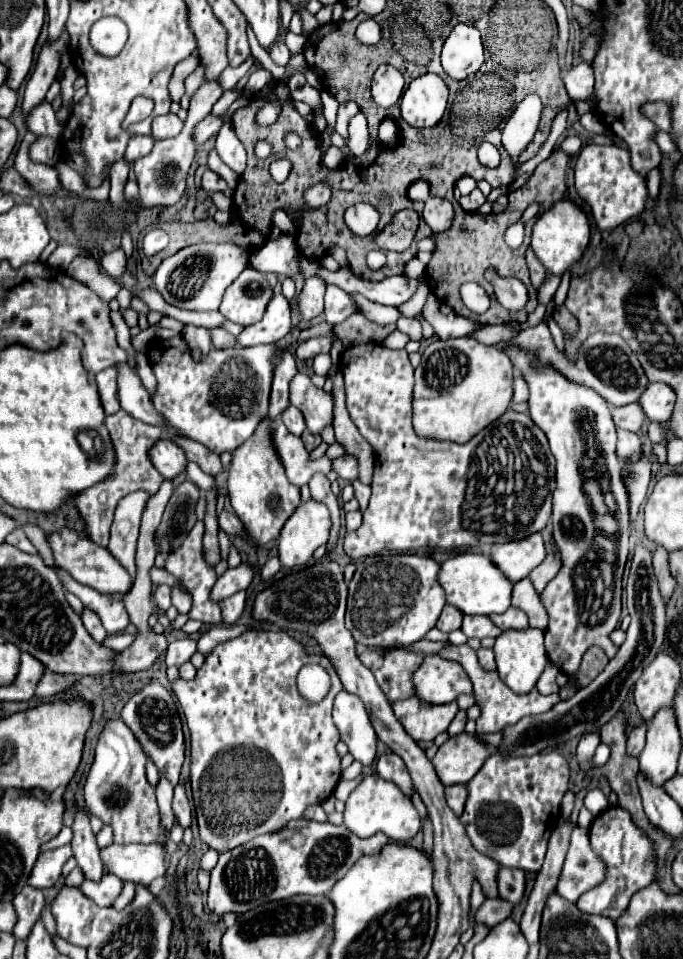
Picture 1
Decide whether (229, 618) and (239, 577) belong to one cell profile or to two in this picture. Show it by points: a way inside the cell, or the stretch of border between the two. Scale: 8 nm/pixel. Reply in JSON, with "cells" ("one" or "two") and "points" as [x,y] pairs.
{"cells":"two","points":[[218,604],[220,604],[221,601],[228,599],[229,597],[235,596],[235,593],[244,590],[248,591]]}

